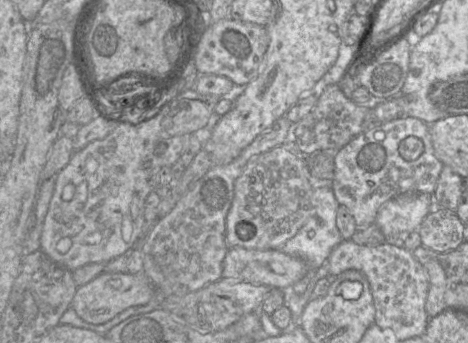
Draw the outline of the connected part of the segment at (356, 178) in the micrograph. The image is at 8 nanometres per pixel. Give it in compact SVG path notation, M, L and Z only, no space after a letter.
M415 117L397 118L363 131L339 151L334 153L334 178L332 190L339 205L344 206L360 228L375 223L379 208L388 200L407 193L435 191L444 164L436 157L432 145L429 125Z

